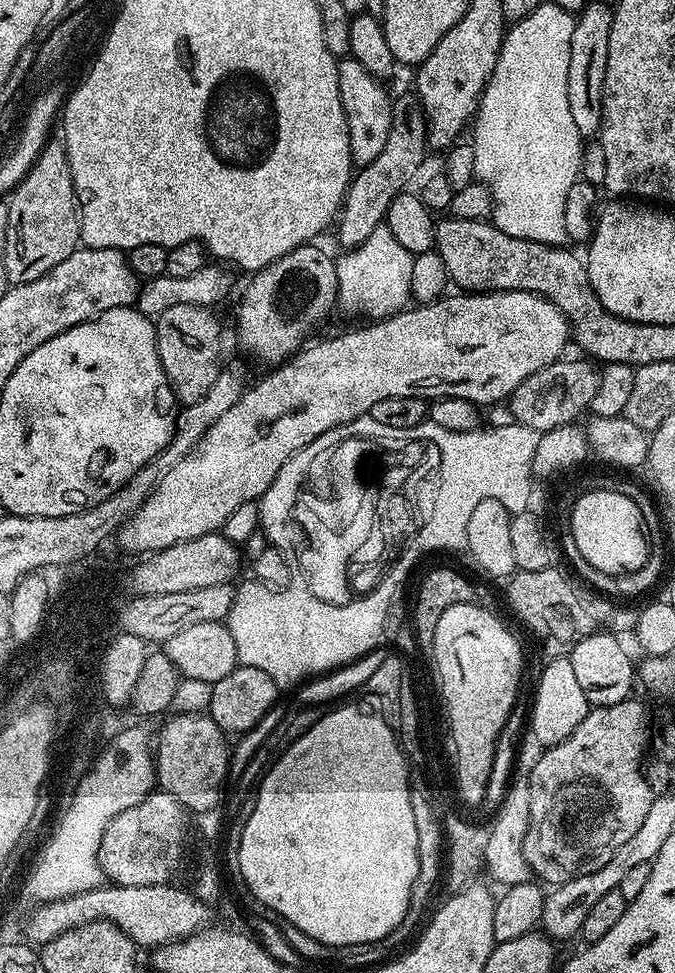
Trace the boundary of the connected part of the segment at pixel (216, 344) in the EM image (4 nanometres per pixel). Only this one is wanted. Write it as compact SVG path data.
M170 306L170 310L162 310L162 314L155 317L158 358L181 405L198 402L198 398L205 397L214 382L218 382L222 370L220 324L214 313L202 306Z

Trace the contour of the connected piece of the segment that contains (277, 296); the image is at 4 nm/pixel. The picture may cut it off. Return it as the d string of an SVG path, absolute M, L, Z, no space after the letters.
M315 243L303 244L290 254L270 262L262 271L255 273L252 280L244 288L244 297L240 300L240 313L236 316L236 324L240 327L240 344L256 360L267 366L279 366L292 359L305 347L308 335L319 326L338 304L338 274L336 260L328 257Z

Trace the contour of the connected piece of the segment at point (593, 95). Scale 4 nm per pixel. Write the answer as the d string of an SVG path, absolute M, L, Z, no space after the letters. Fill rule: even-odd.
M585 3L584 11L579 13L574 26L574 35L570 38L570 74L568 75L570 115L574 117L574 126L578 126L580 135L584 138L595 137L602 126L606 54L610 54L611 21L612 8L609 5Z

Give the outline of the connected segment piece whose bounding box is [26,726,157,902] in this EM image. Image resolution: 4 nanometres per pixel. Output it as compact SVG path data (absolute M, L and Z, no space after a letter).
M125 727L109 742L109 749L102 754L95 771L86 774L77 786L52 845L35 857L36 865L26 876L26 896L35 902L47 902L101 887L106 877L96 863L96 855L106 826L115 816L122 814L122 810L138 806L138 802L145 800L156 787L153 745L150 740L148 744L148 736L142 729Z

